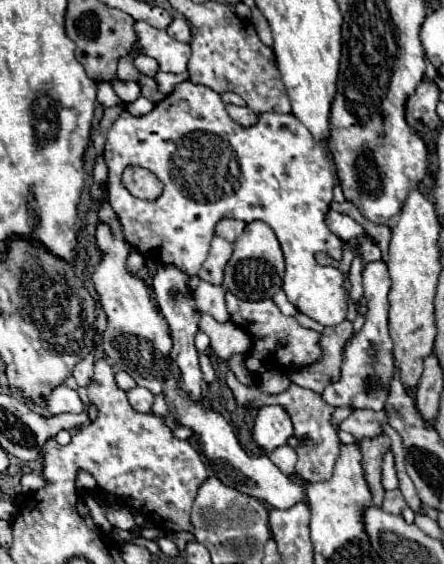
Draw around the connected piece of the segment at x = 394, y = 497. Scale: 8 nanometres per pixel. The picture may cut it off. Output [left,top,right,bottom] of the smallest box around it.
[383,489,405,515]

